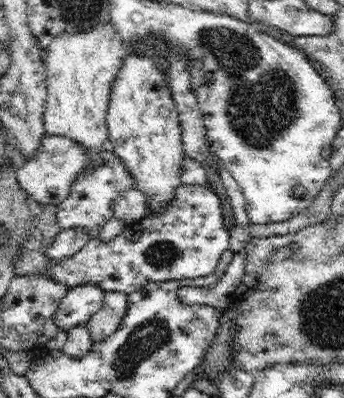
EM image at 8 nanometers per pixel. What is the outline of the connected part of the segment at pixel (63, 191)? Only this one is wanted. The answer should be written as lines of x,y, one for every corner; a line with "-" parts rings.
46,133
36,155
27,162
23,159
17,164
16,180
20,189
26,192
27,199
34,200
39,206
47,203
58,205
68,197
73,183
86,165
86,159
86,149
76,141
71,141
68,137
49,136

